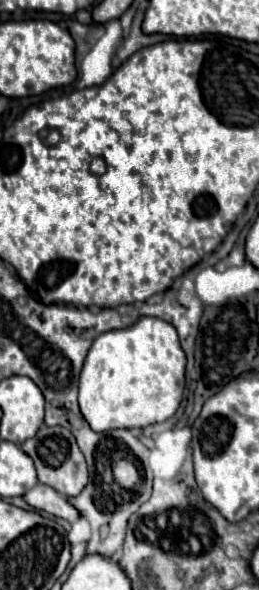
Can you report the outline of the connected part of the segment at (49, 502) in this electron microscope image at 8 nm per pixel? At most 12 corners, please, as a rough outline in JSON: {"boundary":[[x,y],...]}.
{"boundary":[[34,485],[24,501],[74,523],[78,511],[48,485]]}

